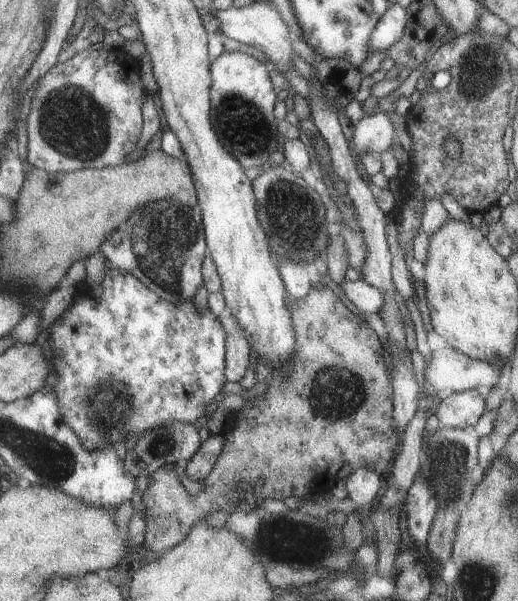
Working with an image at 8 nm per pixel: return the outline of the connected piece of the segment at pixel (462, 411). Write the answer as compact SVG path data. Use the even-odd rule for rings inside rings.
M476 388L455 391L441 395L434 417L445 428L468 428L479 421L484 403Z

